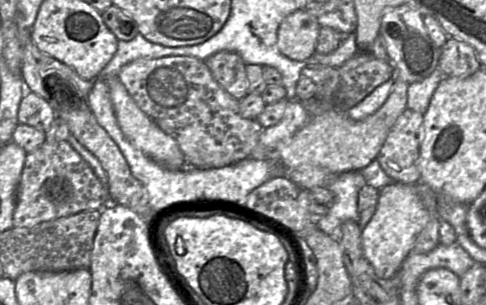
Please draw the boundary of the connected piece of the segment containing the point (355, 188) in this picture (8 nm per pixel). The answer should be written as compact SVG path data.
M360 171L338 174L331 178L331 182L324 186L332 193L332 203L328 213L319 221L317 228L338 239L339 227L348 220L358 217L358 193L365 186L366 180Z

